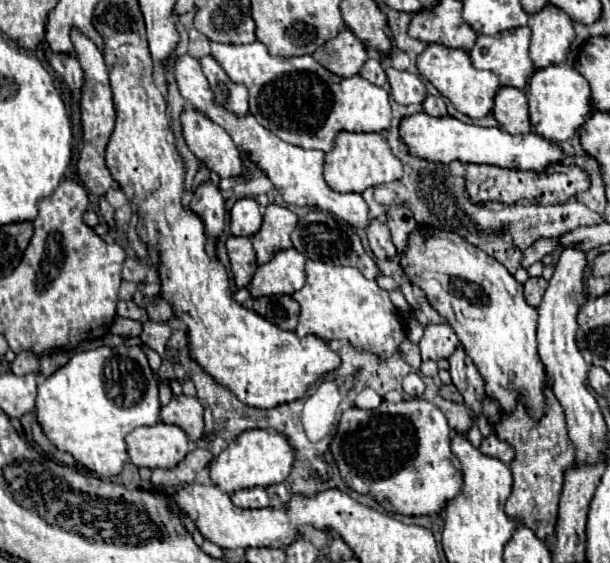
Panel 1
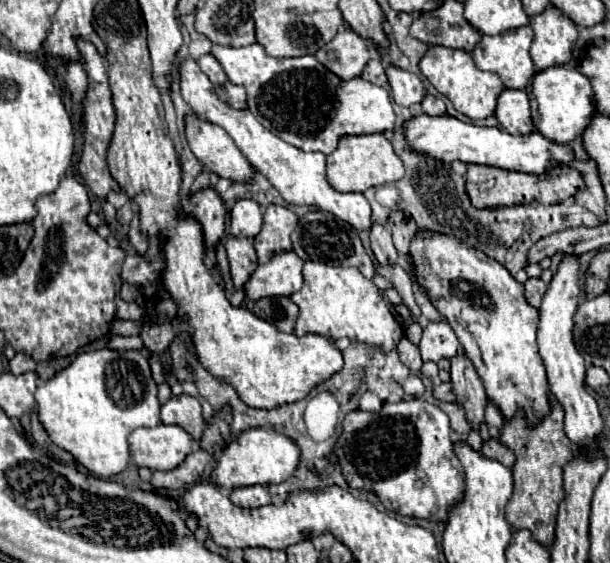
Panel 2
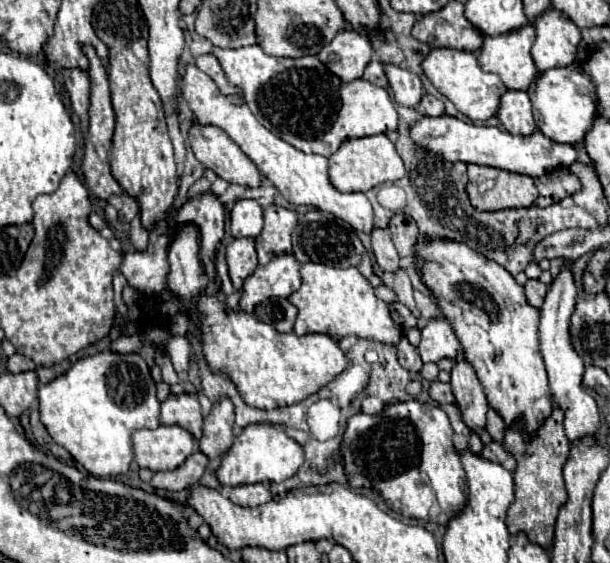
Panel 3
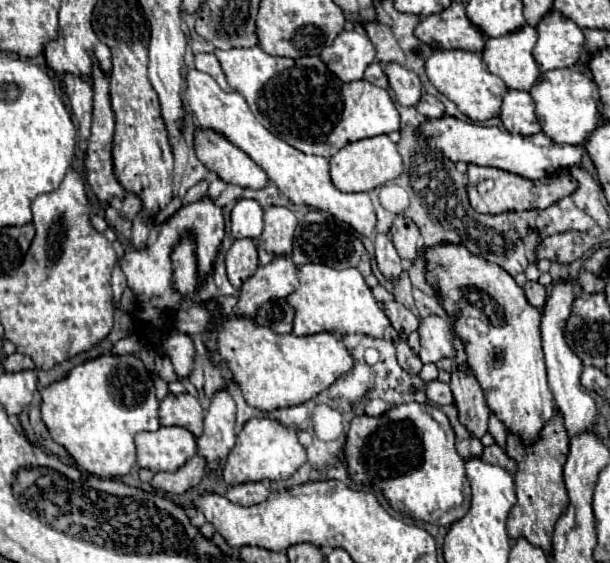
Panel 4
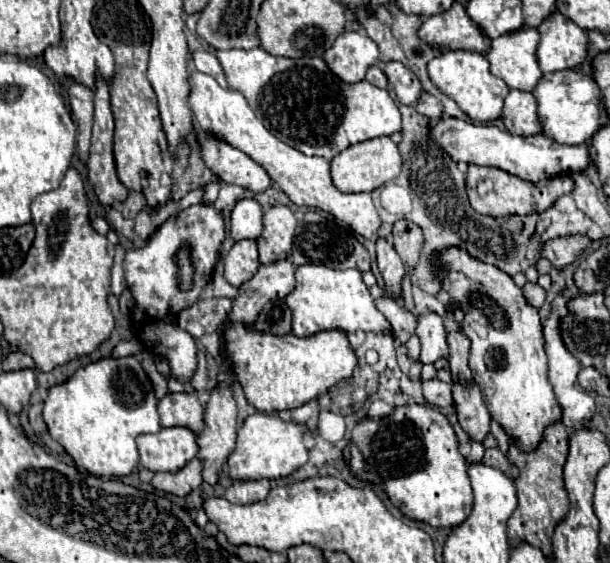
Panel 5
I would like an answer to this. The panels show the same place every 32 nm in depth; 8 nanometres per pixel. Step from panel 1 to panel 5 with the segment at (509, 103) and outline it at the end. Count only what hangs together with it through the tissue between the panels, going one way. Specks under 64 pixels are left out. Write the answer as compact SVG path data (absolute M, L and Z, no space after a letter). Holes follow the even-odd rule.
M510 90L510 94L504 100L504 110L502 110L502 122L506 130L518 136L540 134L542 124L538 122L536 106L538 104L530 92Z

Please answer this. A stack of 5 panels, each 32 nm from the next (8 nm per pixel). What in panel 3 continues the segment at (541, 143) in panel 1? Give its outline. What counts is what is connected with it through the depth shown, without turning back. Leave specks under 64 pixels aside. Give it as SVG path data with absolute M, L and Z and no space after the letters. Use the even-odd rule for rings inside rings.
M422 116L414 126L410 126L410 138L416 146L430 150L432 154L440 154L448 162L466 162L466 164L480 164L480 166L494 166L526 176L542 176L558 166L570 166L574 160L578 160L578 152L570 144L558 144L550 138L546 138L542 132L534 132L530 136L512 136L506 130L500 128L488 128L488 126L476 126L462 122L454 116Z

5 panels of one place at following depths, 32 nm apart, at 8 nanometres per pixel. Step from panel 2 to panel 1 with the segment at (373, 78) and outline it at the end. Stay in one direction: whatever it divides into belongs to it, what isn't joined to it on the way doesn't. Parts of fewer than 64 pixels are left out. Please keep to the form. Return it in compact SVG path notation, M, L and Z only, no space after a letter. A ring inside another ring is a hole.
M372 56L372 58L368 58L368 62L362 66L360 76L362 76L362 78L366 78L368 82L376 84L376 86L382 86L382 84L386 82L386 72L384 72L384 68L382 68L380 60L378 60L378 58L374 58L374 56Z

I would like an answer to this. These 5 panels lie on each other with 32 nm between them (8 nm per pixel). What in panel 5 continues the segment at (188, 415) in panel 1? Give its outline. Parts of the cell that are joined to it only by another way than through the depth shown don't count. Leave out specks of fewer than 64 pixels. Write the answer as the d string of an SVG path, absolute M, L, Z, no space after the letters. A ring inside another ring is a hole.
M166 394L158 402L158 414L162 426L184 426L194 434L204 429L204 406L194 394Z

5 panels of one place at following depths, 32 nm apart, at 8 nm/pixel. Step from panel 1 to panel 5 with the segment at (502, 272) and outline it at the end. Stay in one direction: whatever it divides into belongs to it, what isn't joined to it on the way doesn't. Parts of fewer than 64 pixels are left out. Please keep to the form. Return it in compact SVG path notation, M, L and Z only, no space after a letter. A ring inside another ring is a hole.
M456 246L454 250L442 250L442 254L438 254L438 266L442 266L442 288L450 294L446 308L464 310L462 332L470 340L470 370L474 382L484 394L484 402L490 410L490 416L504 426L506 434L522 450L534 450L540 444L546 426L562 418L562 408L548 382L548 360L544 352L542 322L538 310L526 302L522 290L506 272L486 262L478 262L478 258L470 258L466 250L458 250Z

